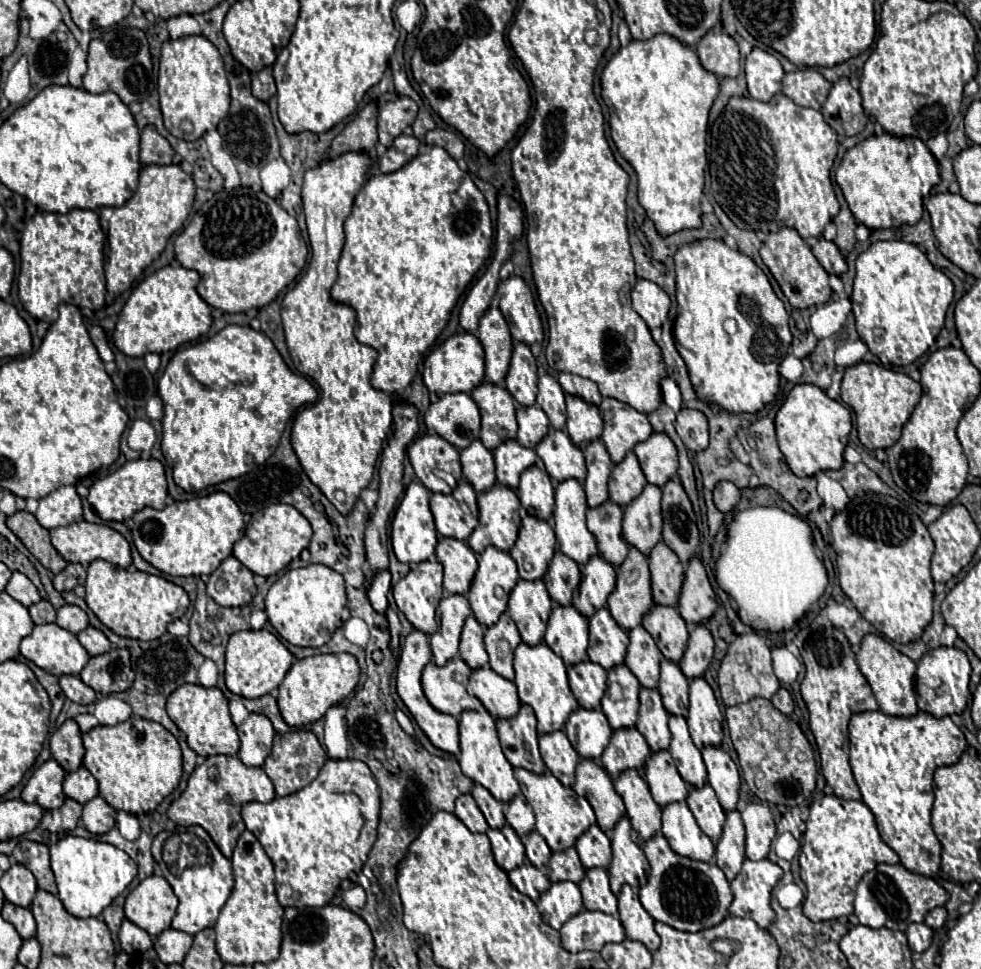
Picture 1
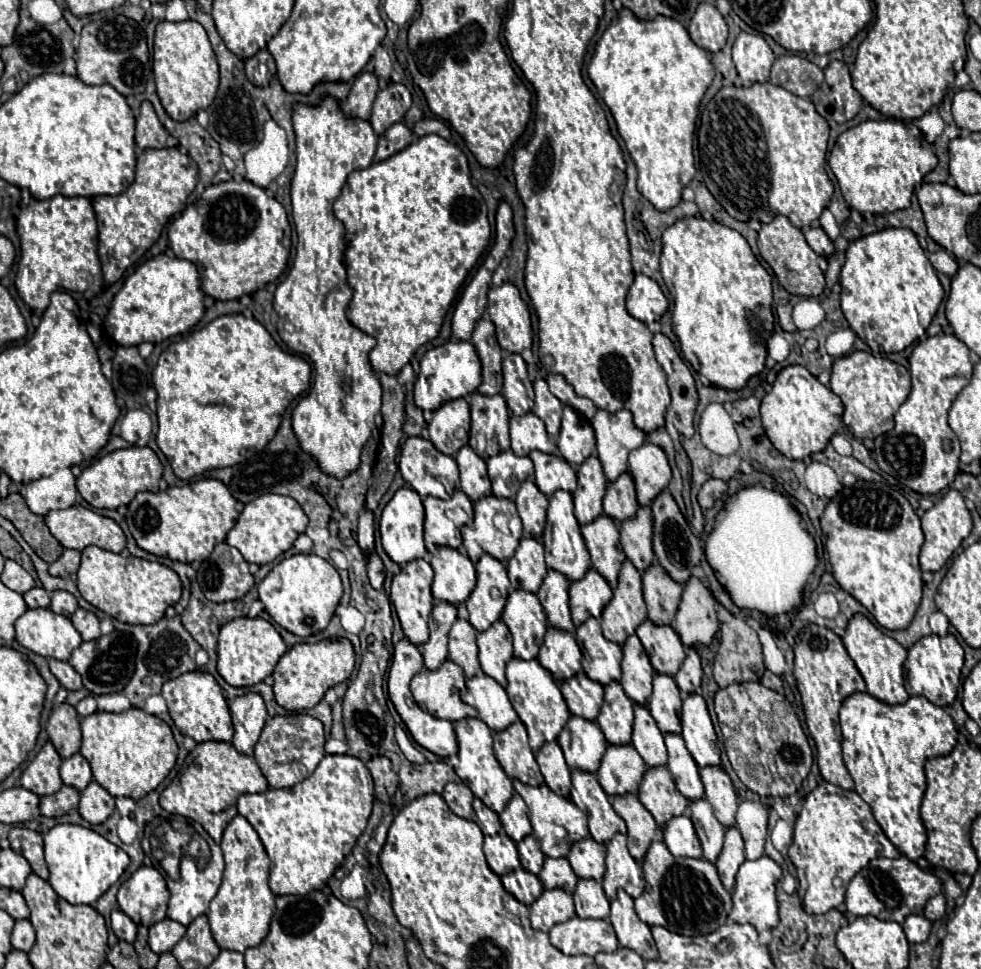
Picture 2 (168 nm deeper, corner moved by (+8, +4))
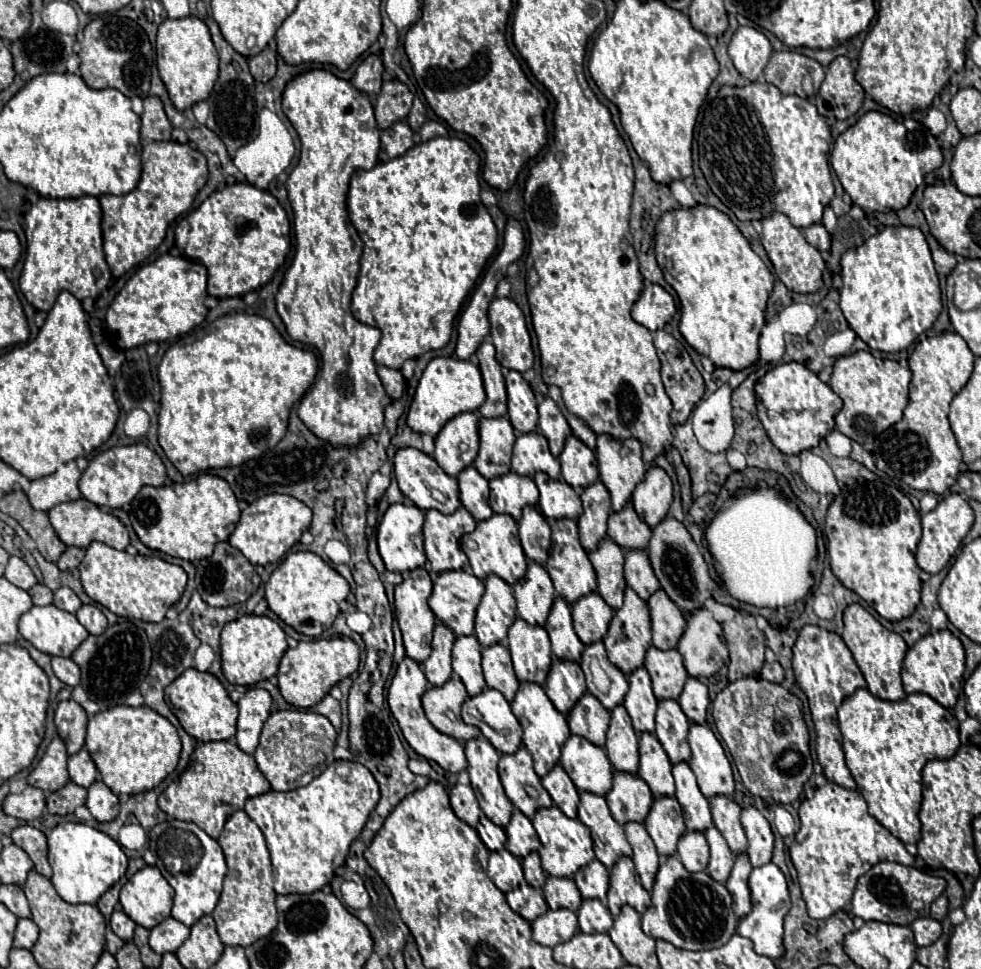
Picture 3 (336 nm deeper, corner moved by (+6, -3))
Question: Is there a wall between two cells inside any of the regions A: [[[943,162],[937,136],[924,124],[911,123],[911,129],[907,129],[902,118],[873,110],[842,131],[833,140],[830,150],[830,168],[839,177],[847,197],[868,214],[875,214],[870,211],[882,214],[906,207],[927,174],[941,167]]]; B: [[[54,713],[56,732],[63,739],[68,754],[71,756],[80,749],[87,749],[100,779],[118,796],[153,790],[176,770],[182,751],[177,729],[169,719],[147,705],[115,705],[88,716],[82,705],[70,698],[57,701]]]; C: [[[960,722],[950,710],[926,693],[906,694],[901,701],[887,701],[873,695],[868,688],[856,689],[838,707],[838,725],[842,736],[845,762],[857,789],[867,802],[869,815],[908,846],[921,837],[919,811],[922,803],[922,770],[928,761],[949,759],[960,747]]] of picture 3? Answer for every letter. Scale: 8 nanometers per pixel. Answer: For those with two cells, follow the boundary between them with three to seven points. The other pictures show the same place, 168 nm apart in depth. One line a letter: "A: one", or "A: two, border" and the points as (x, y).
A: one
B: two, border (88, 716), (85, 727), (84, 748)
C: one

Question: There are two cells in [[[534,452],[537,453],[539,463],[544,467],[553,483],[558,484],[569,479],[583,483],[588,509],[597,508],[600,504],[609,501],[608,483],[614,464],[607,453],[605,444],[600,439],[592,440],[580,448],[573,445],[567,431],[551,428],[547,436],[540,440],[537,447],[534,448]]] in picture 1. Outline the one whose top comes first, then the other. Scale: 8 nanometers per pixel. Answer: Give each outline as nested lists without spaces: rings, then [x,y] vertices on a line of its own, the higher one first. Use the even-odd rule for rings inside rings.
[[[551,428],[547,436],[534,448],[534,452],[553,483],[558,484],[569,479],[584,482],[585,457],[582,449],[573,445],[567,431]]]
[[[592,440],[581,448],[585,457],[586,477],[583,482],[588,509],[609,501],[608,483],[614,467],[605,444]]]

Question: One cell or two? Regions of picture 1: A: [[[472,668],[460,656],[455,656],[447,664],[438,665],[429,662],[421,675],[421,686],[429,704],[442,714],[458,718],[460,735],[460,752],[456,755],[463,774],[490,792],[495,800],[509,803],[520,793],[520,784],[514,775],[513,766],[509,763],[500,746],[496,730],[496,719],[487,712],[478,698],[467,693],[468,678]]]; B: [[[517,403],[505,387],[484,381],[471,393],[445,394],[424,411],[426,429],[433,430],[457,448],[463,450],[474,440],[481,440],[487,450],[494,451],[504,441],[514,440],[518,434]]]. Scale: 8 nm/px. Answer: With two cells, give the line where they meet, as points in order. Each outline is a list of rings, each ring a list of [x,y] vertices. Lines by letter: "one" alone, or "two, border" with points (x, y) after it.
A: two, border (484, 709), (481, 711), (466, 709), (457, 717)
B: two, border (470, 393), (469, 395), (476, 403), (479, 411), (480, 429), (478, 439)

